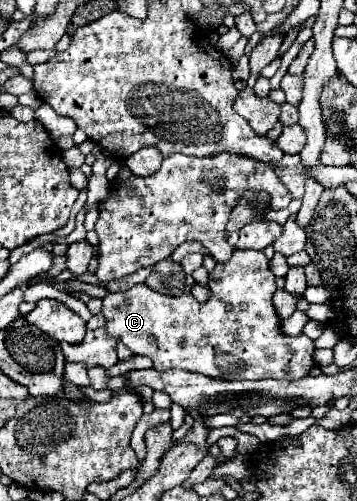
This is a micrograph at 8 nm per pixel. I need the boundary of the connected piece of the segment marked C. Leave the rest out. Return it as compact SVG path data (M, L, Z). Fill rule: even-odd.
M235 250L231 260L225 262L225 264L217 264L211 272L209 272L209 290L211 290L211 298L203 304L199 304L189 292L187 294L181 294L181 296L165 296L165 294L159 294L151 288L147 288L147 284L137 284L133 286L131 290L127 292L109 292L105 298L103 298L103 316L107 318L107 334L119 338L133 354L143 354L143 356L149 356L155 364L155 368L159 371L166 371L169 369L183 369L187 372L197 372L197 374L203 374L203 376L211 376L211 378L227 378L227 380L265 380L265 378L277 378L277 380L295 380L295 378L305 378L309 374L309 370L315 366L313 362L313 340L309 340L305 334L299 334L299 336L285 336L283 330L281 330L281 324L279 324L279 316L271 304L271 296L275 294L277 286L275 286L275 276L273 272L269 270L269 260L263 252L259 250Z

